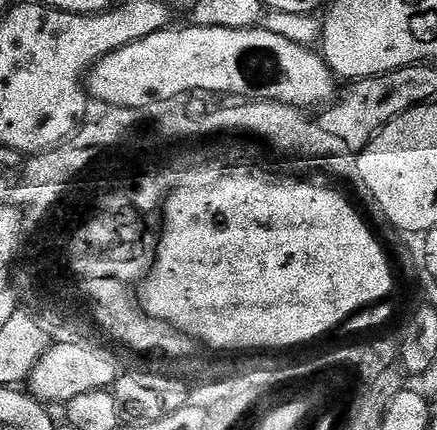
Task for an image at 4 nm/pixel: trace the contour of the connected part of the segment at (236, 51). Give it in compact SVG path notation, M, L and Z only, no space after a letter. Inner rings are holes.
M165 26L117 51L101 55L86 75L89 96L122 109L152 109L156 103L170 101L187 91L244 95L240 97L272 100L301 109L319 108L333 98L334 76L323 54L311 46L274 33L267 26L242 29L172 26Z

